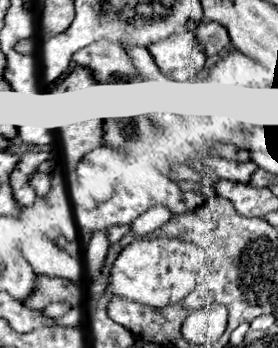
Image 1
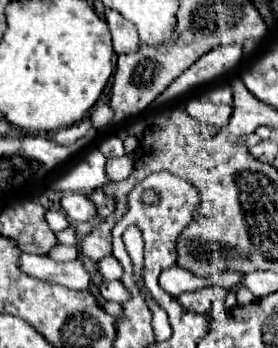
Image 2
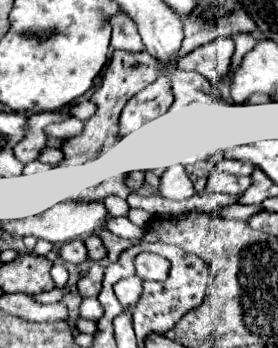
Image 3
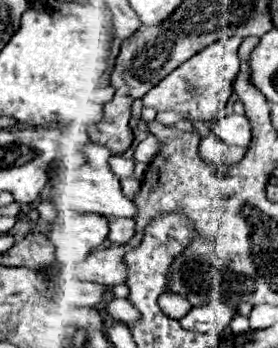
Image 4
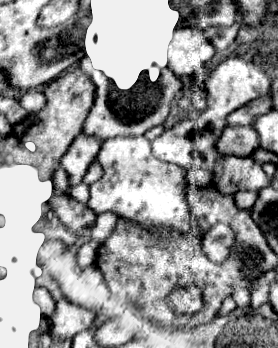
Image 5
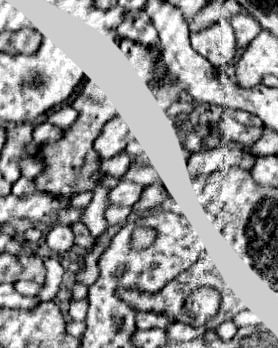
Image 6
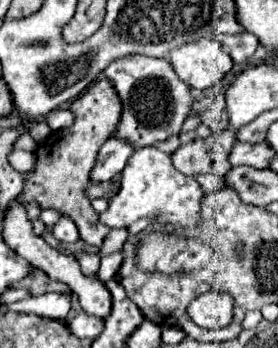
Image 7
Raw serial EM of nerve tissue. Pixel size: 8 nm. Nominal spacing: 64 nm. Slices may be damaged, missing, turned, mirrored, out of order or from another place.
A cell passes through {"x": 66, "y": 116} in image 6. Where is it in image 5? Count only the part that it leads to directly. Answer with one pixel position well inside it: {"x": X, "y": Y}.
{"x": 33, "y": 102}

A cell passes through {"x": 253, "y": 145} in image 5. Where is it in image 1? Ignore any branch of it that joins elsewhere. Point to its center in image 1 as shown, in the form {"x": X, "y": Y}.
{"x": 226, "y": 170}

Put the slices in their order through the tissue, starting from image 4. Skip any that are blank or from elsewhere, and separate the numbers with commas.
4, 2, 3, 6, 1, 7, 5

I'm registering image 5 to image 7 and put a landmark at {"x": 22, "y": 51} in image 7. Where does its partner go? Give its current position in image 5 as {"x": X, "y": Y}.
{"x": 5, "y": 32}

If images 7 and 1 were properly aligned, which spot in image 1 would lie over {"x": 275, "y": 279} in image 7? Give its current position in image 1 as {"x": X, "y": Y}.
{"x": 266, "y": 287}

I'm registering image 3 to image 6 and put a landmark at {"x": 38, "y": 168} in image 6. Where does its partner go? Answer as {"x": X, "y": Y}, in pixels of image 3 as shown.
{"x": 47, "y": 155}

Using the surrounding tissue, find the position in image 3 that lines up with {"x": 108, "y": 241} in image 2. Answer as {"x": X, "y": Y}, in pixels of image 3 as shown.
{"x": 100, "y": 284}

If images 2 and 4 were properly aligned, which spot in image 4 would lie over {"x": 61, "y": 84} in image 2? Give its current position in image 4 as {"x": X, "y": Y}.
{"x": 61, "y": 83}

